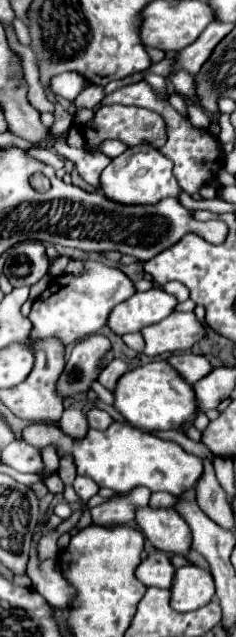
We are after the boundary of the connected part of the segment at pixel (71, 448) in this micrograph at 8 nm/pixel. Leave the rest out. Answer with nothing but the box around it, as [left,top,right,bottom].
[23,421,203,495]

